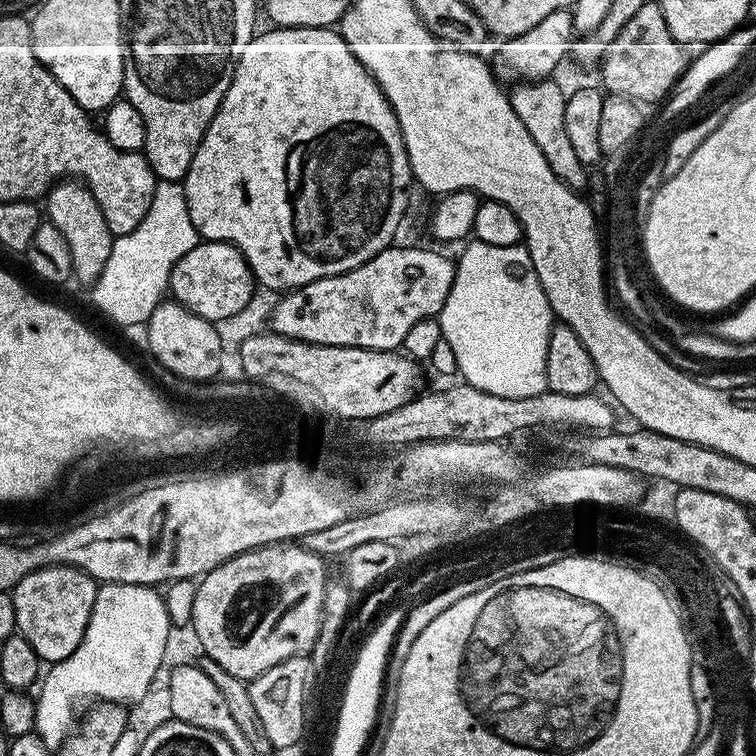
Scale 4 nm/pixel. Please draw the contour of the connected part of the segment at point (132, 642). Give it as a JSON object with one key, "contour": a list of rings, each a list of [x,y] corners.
{"contour":[[[101,583],[96,589],[96,601],[94,602],[94,610],[90,614],[90,622],[86,626],[86,634],[82,638],[82,642],[78,646],[78,650],[74,650],[74,654],[70,654],[65,660],[60,660],[57,664],[51,665],[43,673],[42,679],[39,681],[40,696],[35,697],[36,701],[36,735],[42,738],[42,742],[46,742],[46,746],[50,750],[59,749],[65,739],[72,735],[77,723],[78,712],[76,716],[76,704],[87,705],[89,702],[111,702],[114,704],[131,705],[131,700],[140,700],[148,692],[148,687],[152,684],[152,679],[156,676],[156,671],[160,668],[160,663],[164,660],[164,651],[168,648],[168,631],[171,630],[172,624],[168,621],[168,608],[164,605],[164,600],[159,596],[155,587],[146,584],[105,584]]]}

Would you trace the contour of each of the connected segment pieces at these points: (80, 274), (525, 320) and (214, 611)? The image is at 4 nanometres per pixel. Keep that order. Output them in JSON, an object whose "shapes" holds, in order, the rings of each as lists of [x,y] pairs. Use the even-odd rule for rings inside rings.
{"shapes":[[[[71,178],[53,184],[46,197],[46,220],[66,238],[66,246],[70,246],[70,262],[72,276],[80,279],[85,286],[95,284],[96,280],[106,270],[106,262],[110,259],[113,235],[106,218],[102,214],[102,206],[94,198],[92,191]]],[[[473,239],[463,248],[460,260],[455,261],[456,274],[450,294],[438,317],[444,339],[454,350],[463,383],[499,398],[524,399],[542,394],[548,387],[546,356],[554,327],[554,313],[542,290],[542,282],[538,282],[527,247],[520,244],[490,246]]],[[[285,542],[283,544],[267,544],[265,548],[252,548],[207,572],[197,583],[200,585],[197,586],[196,597],[192,600],[192,628],[196,631],[197,642],[204,647],[202,649],[203,655],[208,656],[214,662],[218,662],[218,666],[222,666],[222,670],[226,670],[234,678],[251,682],[266,670],[286,662],[291,656],[303,656],[311,653],[315,649],[315,639],[318,638],[320,624],[323,621],[323,594],[330,579],[330,573],[324,569],[324,564],[326,564],[325,557],[312,553],[310,550],[301,547],[299,543]]]]}

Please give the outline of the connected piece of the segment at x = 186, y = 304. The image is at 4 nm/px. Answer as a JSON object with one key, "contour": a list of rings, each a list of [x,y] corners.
{"contour":[[[204,240],[196,244],[194,250],[190,250],[190,254],[182,254],[182,258],[178,258],[168,279],[168,287],[171,299],[183,308],[190,309],[196,316],[221,322],[220,320],[228,320],[231,316],[247,310],[252,295],[255,294],[256,288],[258,289],[258,281],[250,270],[248,259],[233,244],[223,244],[220,240]]]}

